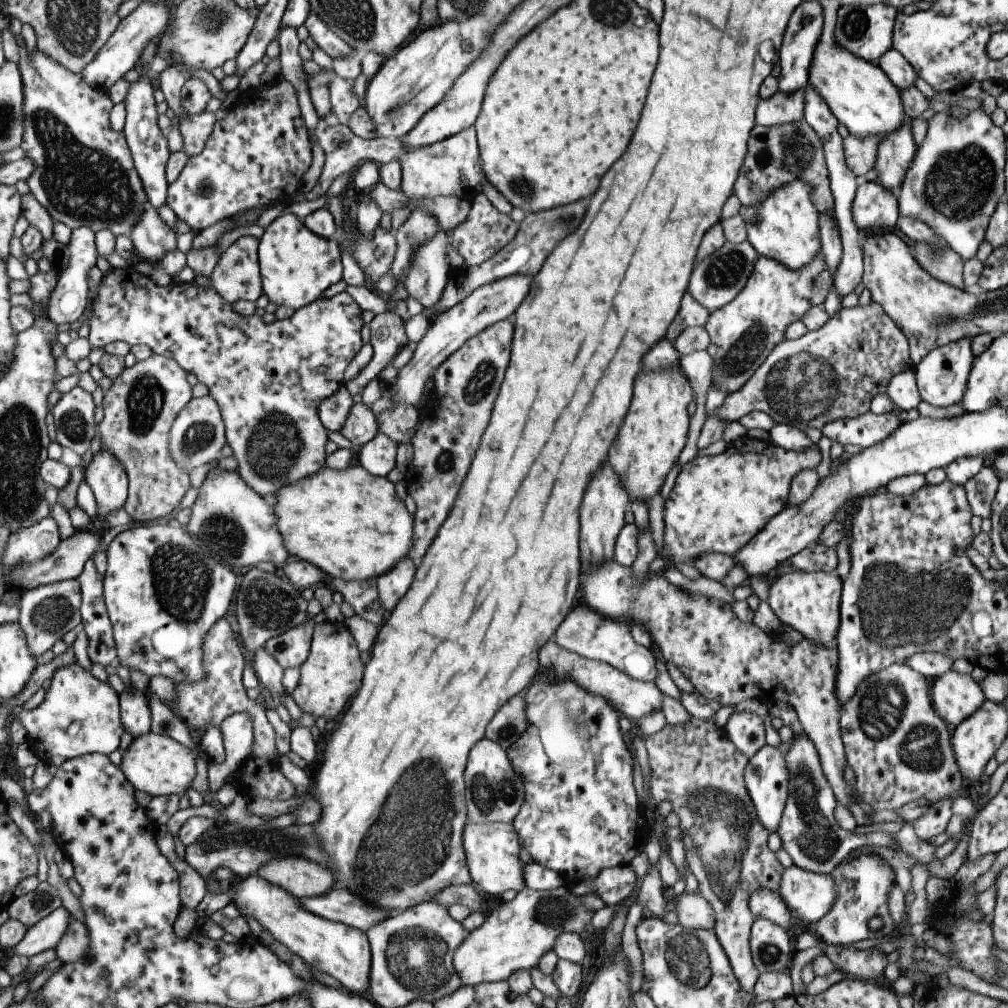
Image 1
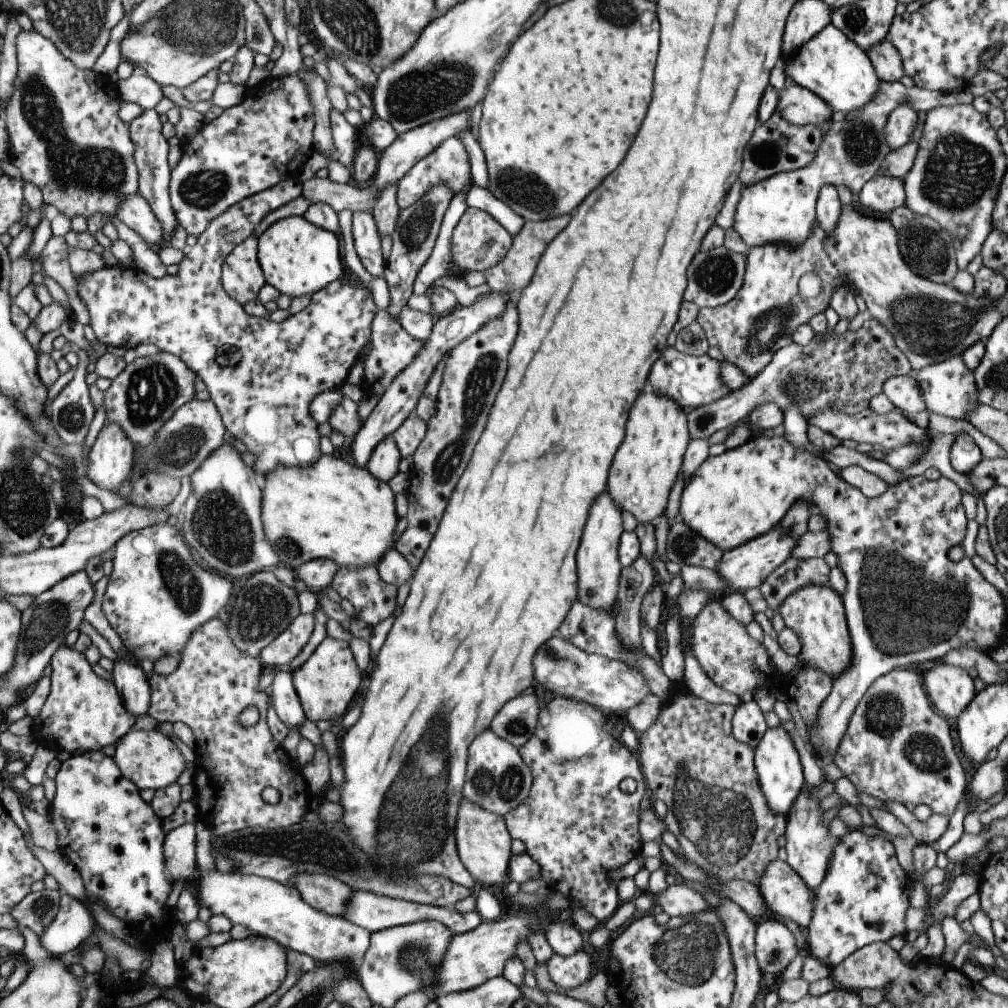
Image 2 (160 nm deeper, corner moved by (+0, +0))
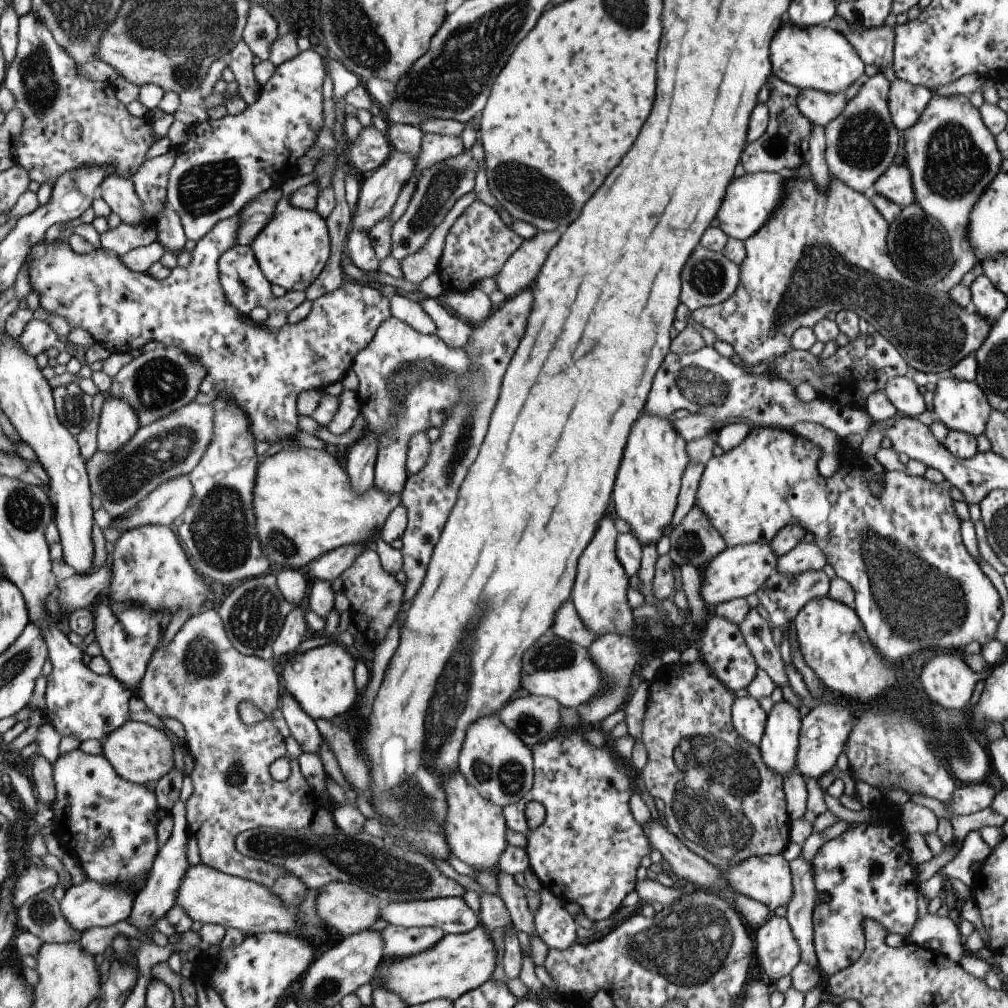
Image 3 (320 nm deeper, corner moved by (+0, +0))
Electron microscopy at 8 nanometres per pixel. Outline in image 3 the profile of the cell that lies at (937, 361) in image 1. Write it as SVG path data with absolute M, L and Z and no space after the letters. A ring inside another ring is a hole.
M939 374L931 409L949 431L961 431L971 436L984 434L991 407L975 382L958 381Z

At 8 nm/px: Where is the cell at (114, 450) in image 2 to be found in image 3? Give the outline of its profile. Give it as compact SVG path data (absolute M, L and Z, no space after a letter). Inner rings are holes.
M104 394L96 428L96 448L100 451L119 450L139 428L137 413L123 399Z

